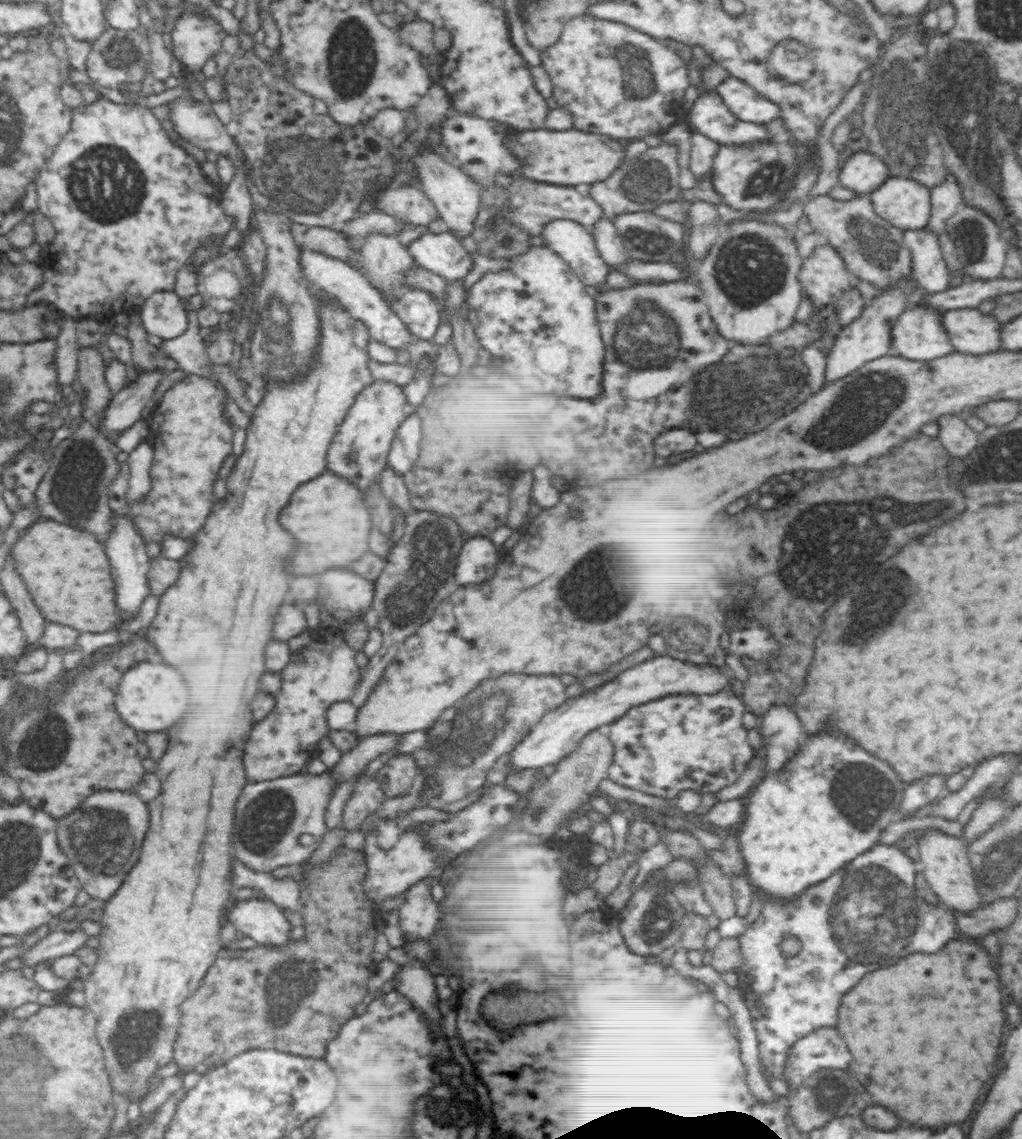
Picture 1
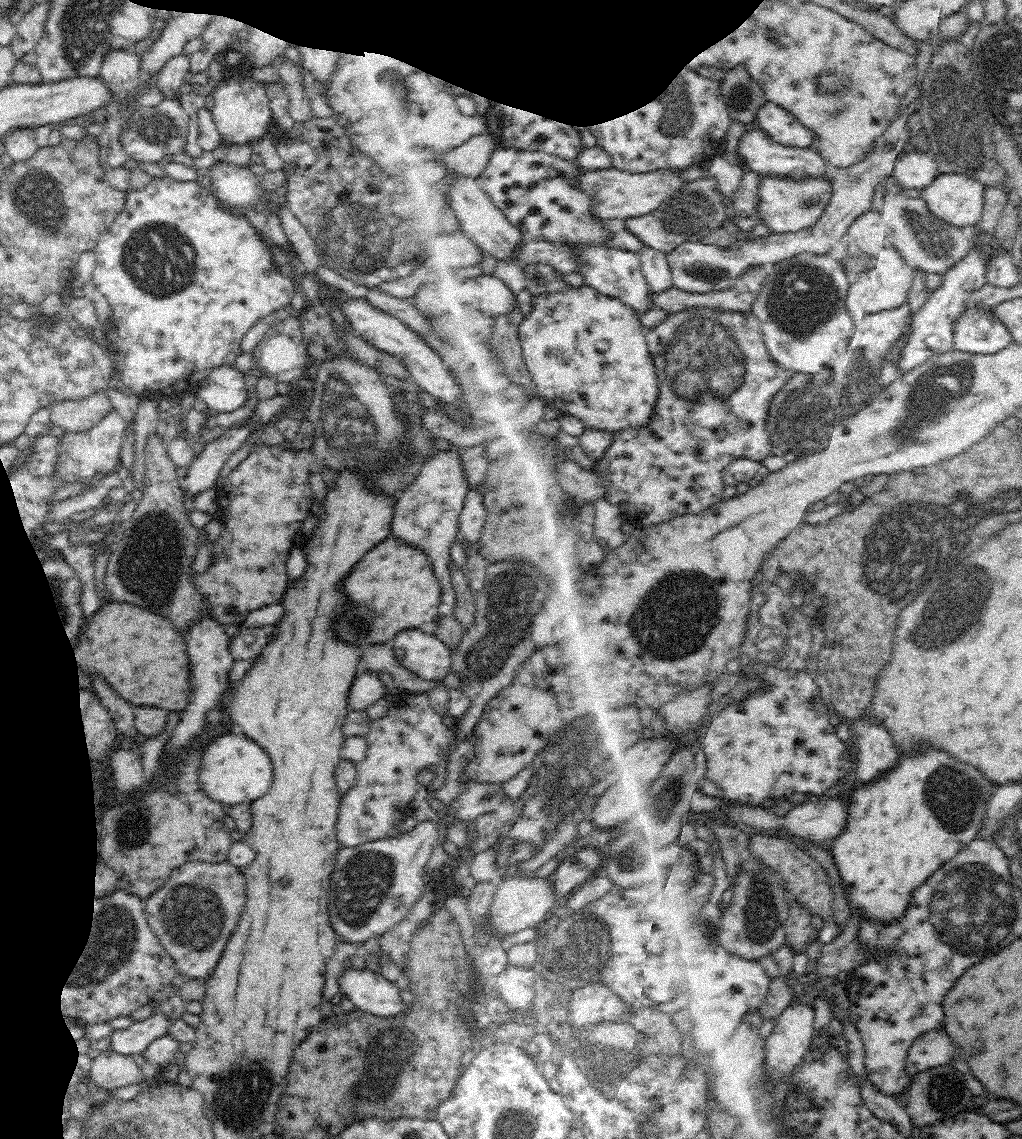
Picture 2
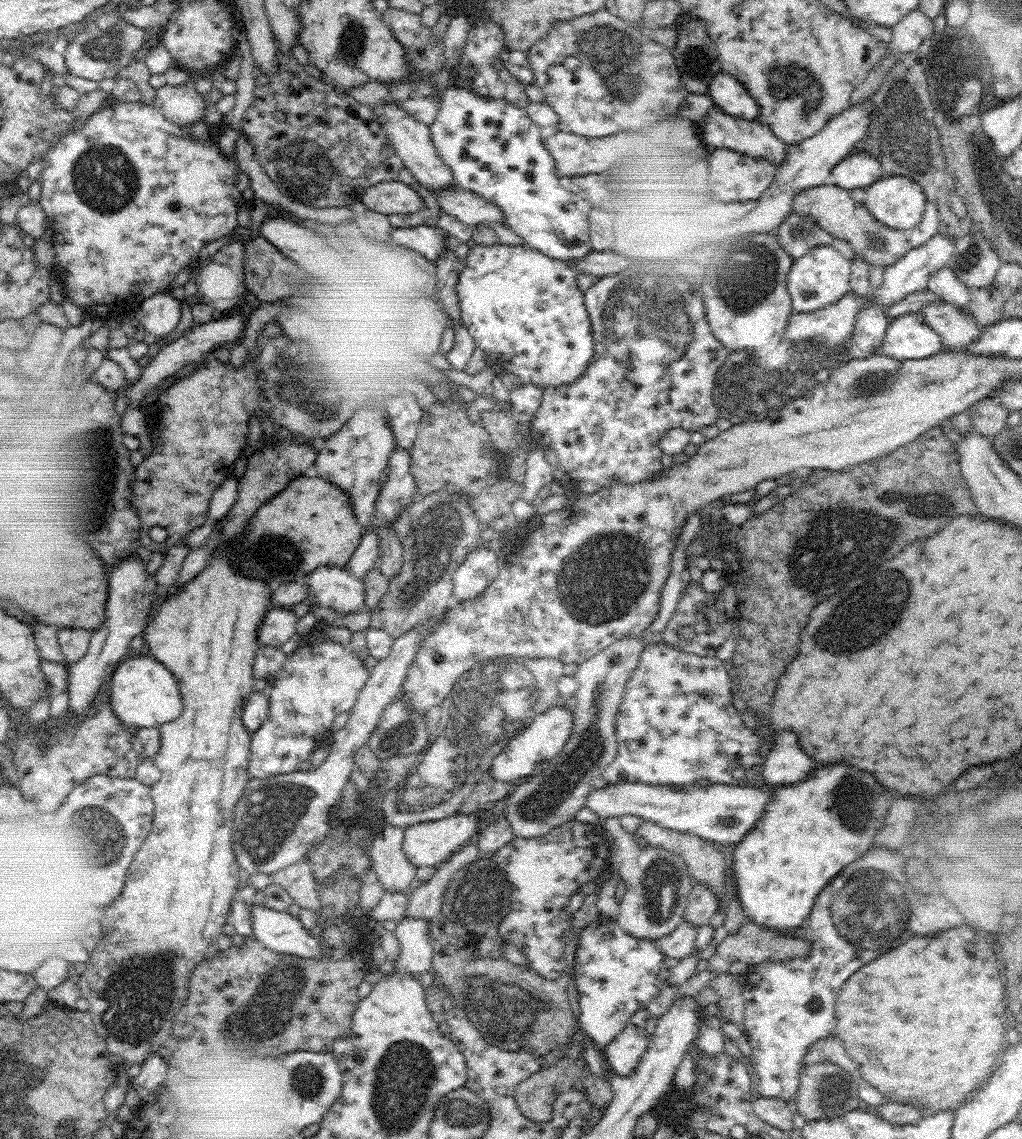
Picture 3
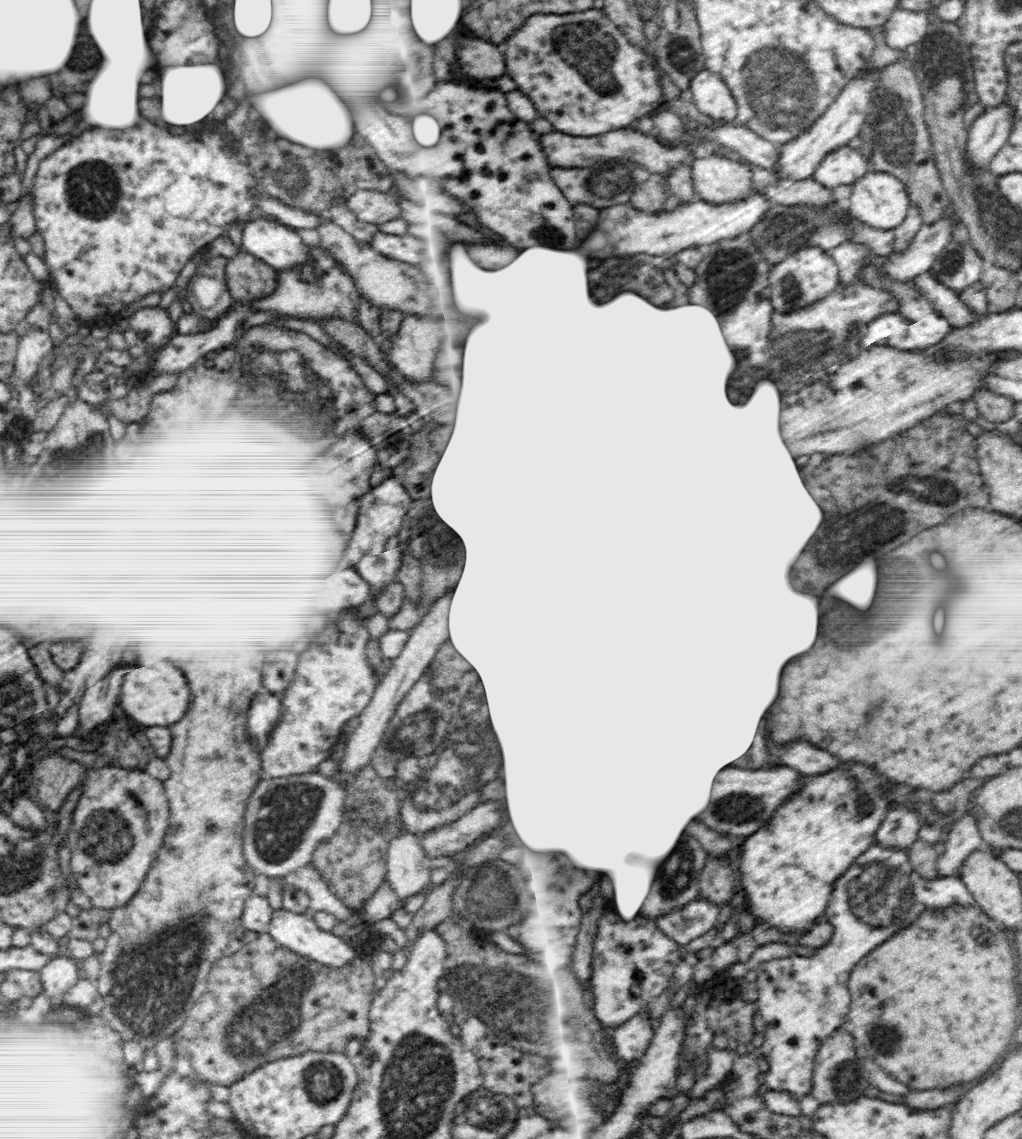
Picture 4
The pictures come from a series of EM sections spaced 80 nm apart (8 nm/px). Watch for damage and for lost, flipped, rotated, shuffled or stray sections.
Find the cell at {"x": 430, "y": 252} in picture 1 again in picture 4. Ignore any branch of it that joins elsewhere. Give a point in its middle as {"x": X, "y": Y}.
{"x": 405, "y": 249}

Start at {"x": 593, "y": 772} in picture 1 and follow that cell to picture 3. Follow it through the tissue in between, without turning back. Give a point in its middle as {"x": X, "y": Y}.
{"x": 535, "y": 809}

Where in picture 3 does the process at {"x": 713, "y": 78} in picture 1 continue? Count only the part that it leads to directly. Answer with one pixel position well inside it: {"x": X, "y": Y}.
{"x": 698, "y": 60}

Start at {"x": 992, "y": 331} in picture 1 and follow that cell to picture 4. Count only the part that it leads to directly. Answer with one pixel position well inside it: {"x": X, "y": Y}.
{"x": 912, "y": 305}

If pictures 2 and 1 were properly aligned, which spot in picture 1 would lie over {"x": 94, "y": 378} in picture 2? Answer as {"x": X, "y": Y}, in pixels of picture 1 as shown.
{"x": 33, "y": 295}

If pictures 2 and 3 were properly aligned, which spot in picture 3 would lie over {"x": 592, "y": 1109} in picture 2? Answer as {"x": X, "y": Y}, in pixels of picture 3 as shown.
{"x": 484, "y": 1056}

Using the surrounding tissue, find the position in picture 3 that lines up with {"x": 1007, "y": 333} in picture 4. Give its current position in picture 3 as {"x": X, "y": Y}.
{"x": 995, "y": 345}

